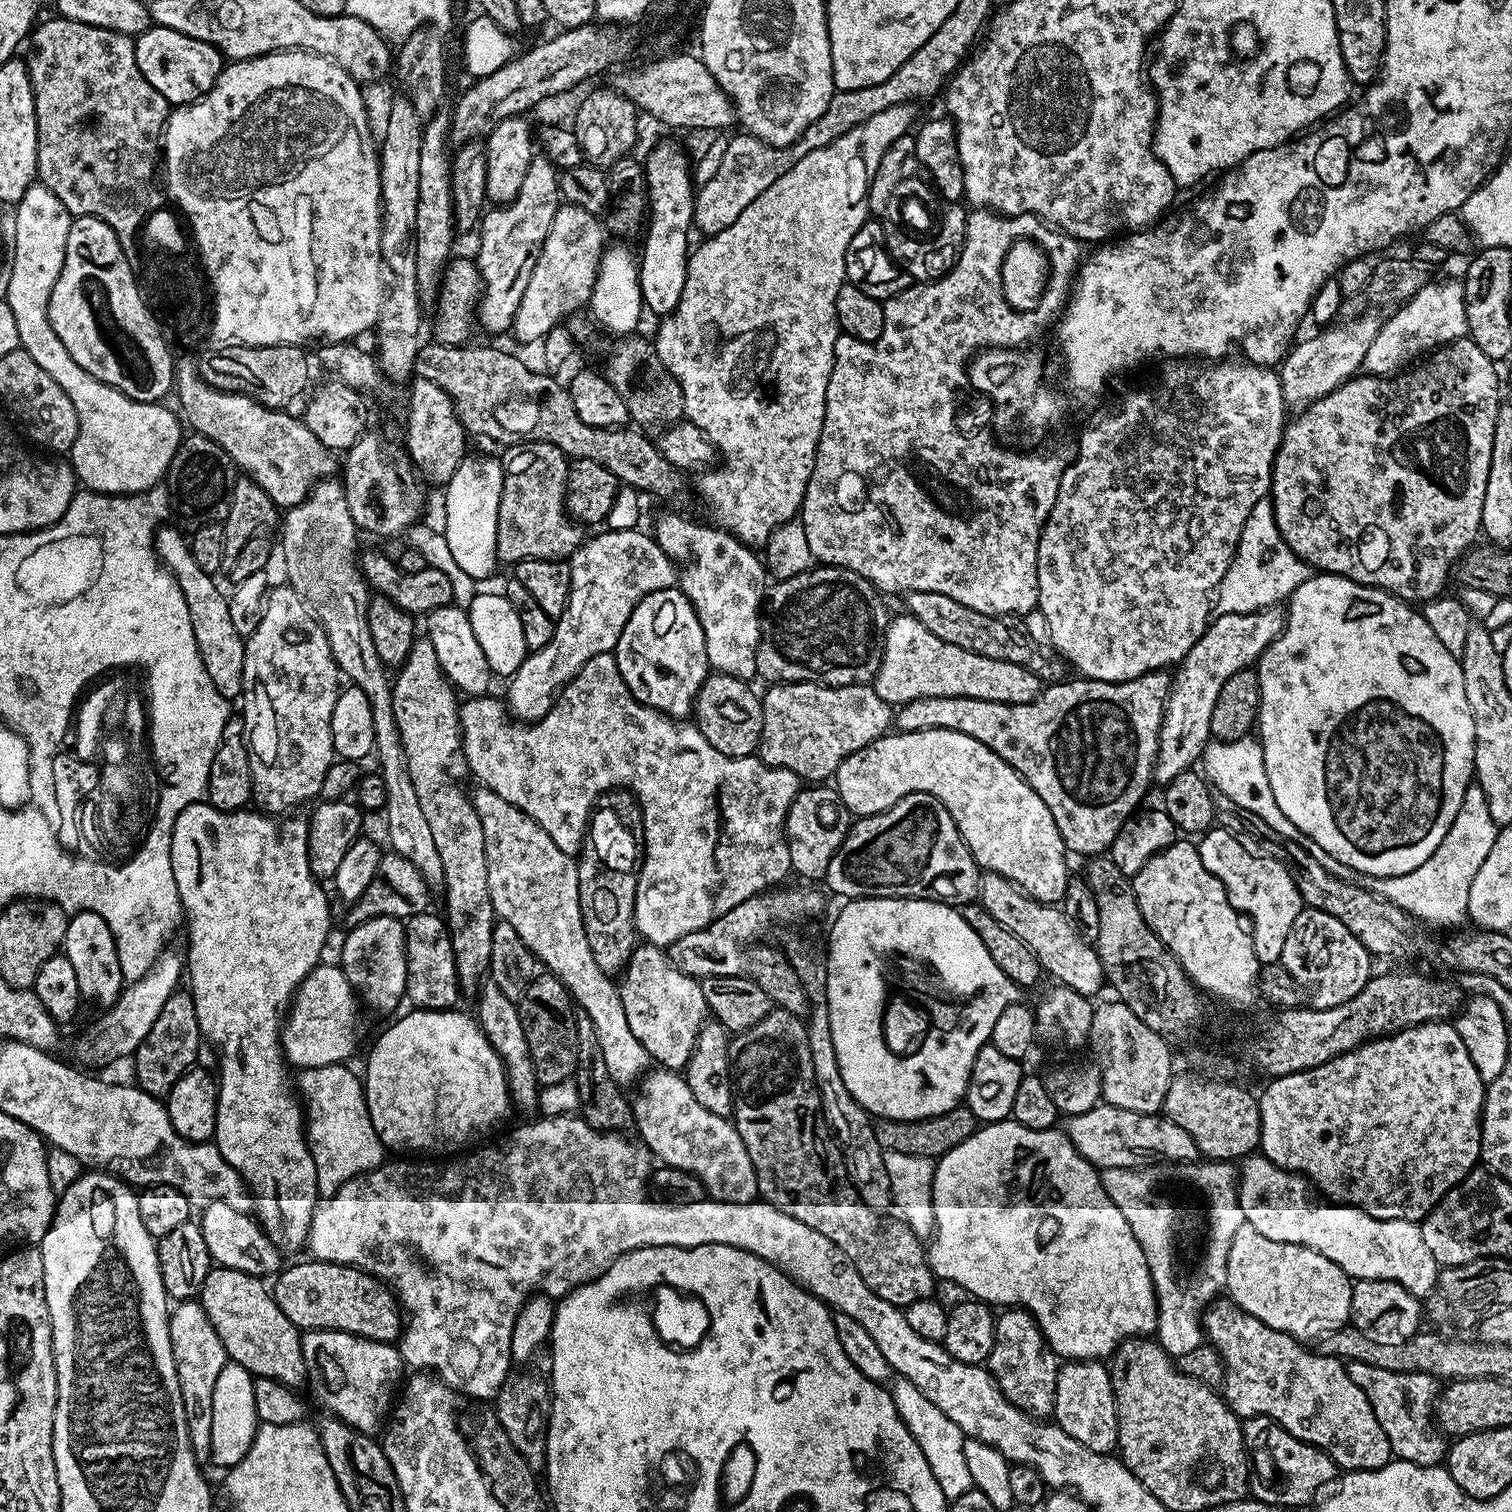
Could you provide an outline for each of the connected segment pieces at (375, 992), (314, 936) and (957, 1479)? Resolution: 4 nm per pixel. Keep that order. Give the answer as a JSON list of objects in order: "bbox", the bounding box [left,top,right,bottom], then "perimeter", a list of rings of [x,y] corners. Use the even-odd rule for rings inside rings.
[{"bbox":[338,917,406,1012],"perimeter":[[[376,917],[351,929],[344,940],[344,949],[338,957],[346,978],[356,989],[356,995],[365,1005],[376,1012],[392,1012],[405,999],[406,958],[404,957],[404,924],[394,917]]]},{"bbox":[170,802,332,1253],"perimeter":[[[201,802],[186,806],[182,814],[174,822],[172,841],[170,842],[170,862],[174,866],[174,882],[178,886],[180,907],[183,919],[188,920],[188,952],[186,951],[186,976],[192,979],[190,991],[194,998],[194,1010],[198,1018],[201,1037],[208,1040],[220,1051],[220,1072],[218,1071],[218,1118],[216,1119],[216,1135],[214,1143],[216,1149],[226,1158],[230,1166],[243,1178],[245,1185],[254,1197],[255,1207],[260,1208],[258,1220],[266,1229],[269,1238],[277,1245],[282,1246],[285,1253],[296,1252],[308,1243],[308,1227],[318,1203],[316,1191],[316,1171],[314,1158],[308,1149],[306,1139],[306,1117],[302,1111],[302,1104],[295,1095],[294,1084],[288,1080],[289,1065],[286,1063],[283,1048],[280,1047],[280,1033],[282,1031],[282,1017],[287,1013],[296,989],[307,976],[321,963],[324,952],[324,943],[328,940],[328,927],[332,924],[332,912],[328,909],[328,896],[324,893],[325,885],[310,870],[308,857],[308,820],[292,814],[280,825],[276,825],[271,815],[261,814],[259,811],[241,810],[238,812],[219,812],[213,804]]]},{"bbox":[890,1375,973,1502],"perimeter":[[[893,1375],[890,1391],[896,1412],[904,1419],[904,1424],[910,1430],[914,1442],[918,1442],[930,1466],[930,1474],[934,1474],[934,1482],[938,1482],[944,1499],[951,1502],[962,1498],[962,1494],[973,1491],[970,1469],[966,1467],[964,1432],[958,1430],[958,1426],[954,1426],[954,1422],[950,1422],[950,1418],[946,1418],[946,1414],[942,1414],[942,1410],[938,1410],[938,1406],[934,1406],[934,1402],[930,1402],[930,1398],[926,1398],[926,1394],[918,1390],[918,1386],[914,1386],[914,1382]]]}]

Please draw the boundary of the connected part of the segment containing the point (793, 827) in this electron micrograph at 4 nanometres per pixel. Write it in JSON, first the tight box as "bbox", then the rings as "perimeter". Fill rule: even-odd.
{"bbox":[784,786,850,876],"perimeter":[[[804,786],[794,798],[784,823],[784,834],[788,837],[790,862],[795,866],[795,875],[804,876],[808,868],[804,864],[816,864],[834,858],[842,846],[850,827],[850,813],[842,798],[832,786]],[[824,847],[828,849],[824,852]],[[800,860],[804,864],[800,864]]]}

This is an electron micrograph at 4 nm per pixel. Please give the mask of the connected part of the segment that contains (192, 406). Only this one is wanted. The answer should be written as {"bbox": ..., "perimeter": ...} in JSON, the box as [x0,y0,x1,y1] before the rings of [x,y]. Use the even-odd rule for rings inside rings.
{"bbox":[174,354,337,510],"perimeter":[[[188,354],[181,356],[184,357],[181,360],[179,357],[174,364],[174,397],[180,403],[179,411],[187,427],[189,424],[195,435],[218,442],[230,454],[237,469],[266,490],[277,509],[287,510],[301,504],[320,481],[337,475],[337,453],[322,446],[310,434],[303,419],[295,420],[288,410],[266,408],[240,392],[223,392],[210,386],[200,377],[197,361],[191,360]]]}

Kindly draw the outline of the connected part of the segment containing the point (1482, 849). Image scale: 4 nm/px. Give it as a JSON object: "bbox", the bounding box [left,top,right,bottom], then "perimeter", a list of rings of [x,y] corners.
{"bbox":[1358,782,1498,929],"perimeter":[[[1475,782],[1469,783],[1466,794],[1462,798],[1462,806],[1458,810],[1450,830],[1446,830],[1446,838],[1442,838],[1438,850],[1434,850],[1434,854],[1430,858],[1426,858],[1426,862],[1422,862],[1422,866],[1418,866],[1401,876],[1383,878],[1360,876],[1358,883],[1361,888],[1368,888],[1376,895],[1394,902],[1394,906],[1398,906],[1403,912],[1410,913],[1421,925],[1433,924],[1436,928],[1459,929],[1456,927],[1463,920],[1469,919],[1470,882],[1474,882],[1474,874],[1478,874],[1478,866],[1482,866],[1482,862],[1486,862],[1486,854],[1490,854],[1490,846],[1494,846],[1497,831],[1498,826],[1494,822],[1494,818],[1490,816],[1490,806],[1486,804],[1486,794],[1482,790],[1482,786]]]}

